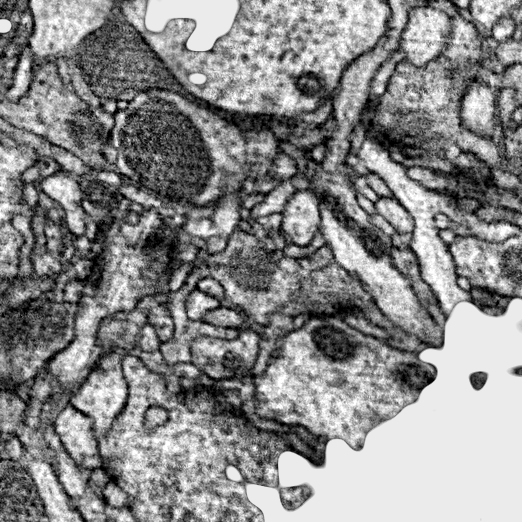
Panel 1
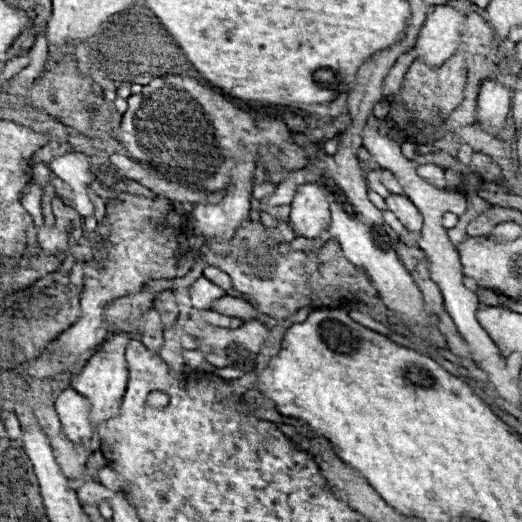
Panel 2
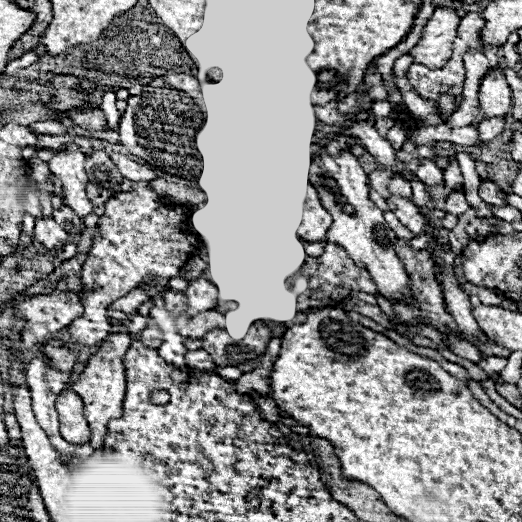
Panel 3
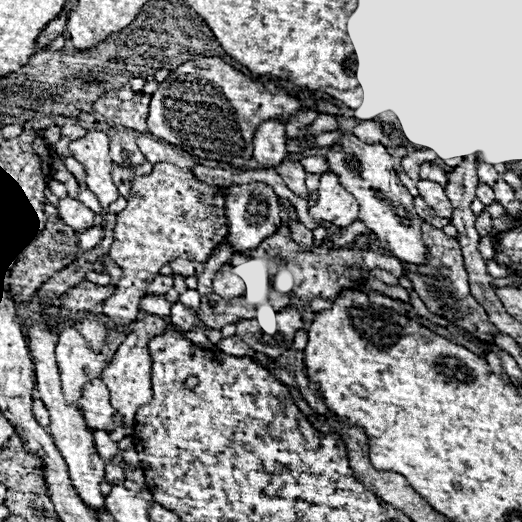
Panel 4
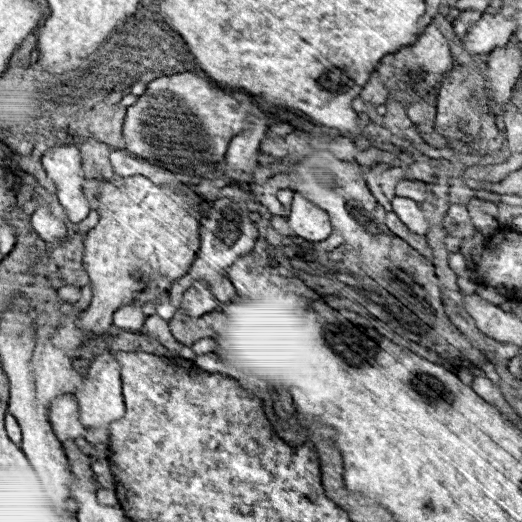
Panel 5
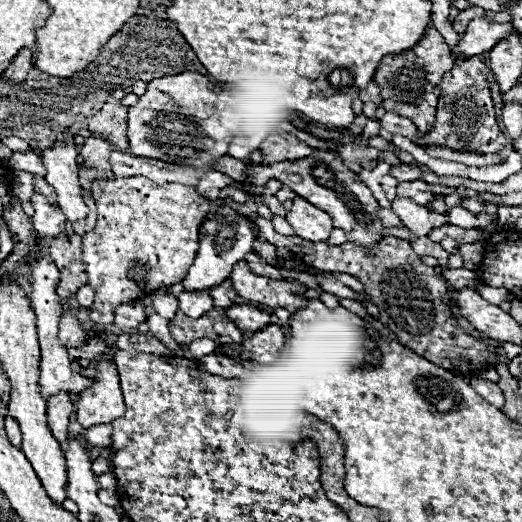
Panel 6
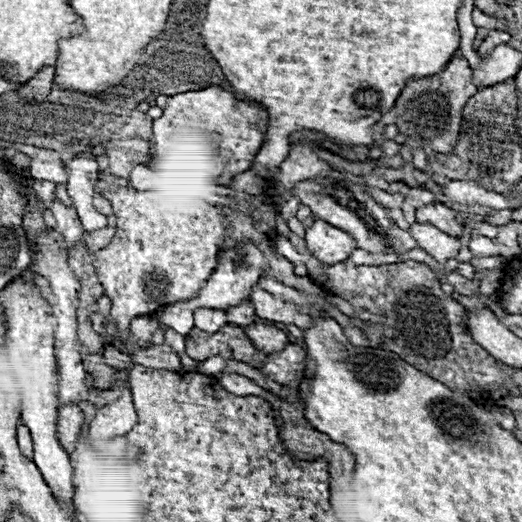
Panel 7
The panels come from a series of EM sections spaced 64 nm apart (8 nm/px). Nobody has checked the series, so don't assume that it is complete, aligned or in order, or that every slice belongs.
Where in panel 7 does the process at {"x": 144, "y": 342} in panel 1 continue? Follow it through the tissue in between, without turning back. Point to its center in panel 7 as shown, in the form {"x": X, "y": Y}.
{"x": 142, "y": 327}

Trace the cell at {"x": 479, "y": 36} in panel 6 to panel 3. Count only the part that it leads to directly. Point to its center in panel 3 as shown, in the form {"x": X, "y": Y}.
{"x": 505, "y": 15}

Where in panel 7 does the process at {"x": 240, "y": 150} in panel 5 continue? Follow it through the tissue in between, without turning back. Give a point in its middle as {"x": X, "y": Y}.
{"x": 309, "y": 23}

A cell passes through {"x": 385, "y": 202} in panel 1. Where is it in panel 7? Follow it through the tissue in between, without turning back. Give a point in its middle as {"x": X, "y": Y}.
{"x": 439, "y": 246}

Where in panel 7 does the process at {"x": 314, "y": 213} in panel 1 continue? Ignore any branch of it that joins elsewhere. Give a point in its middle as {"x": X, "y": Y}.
{"x": 330, "y": 246}

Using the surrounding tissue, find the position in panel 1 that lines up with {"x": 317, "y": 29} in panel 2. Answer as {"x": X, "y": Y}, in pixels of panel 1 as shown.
{"x": 300, "y": 37}

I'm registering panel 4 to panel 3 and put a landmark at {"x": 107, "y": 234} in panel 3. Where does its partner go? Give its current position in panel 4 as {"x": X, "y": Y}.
{"x": 134, "y": 219}

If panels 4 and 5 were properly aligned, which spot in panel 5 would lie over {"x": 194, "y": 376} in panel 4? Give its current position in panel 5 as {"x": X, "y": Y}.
{"x": 166, "y": 391}

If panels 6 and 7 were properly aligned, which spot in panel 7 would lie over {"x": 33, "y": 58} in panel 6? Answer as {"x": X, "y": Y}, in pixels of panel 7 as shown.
{"x": 58, "y": 69}

